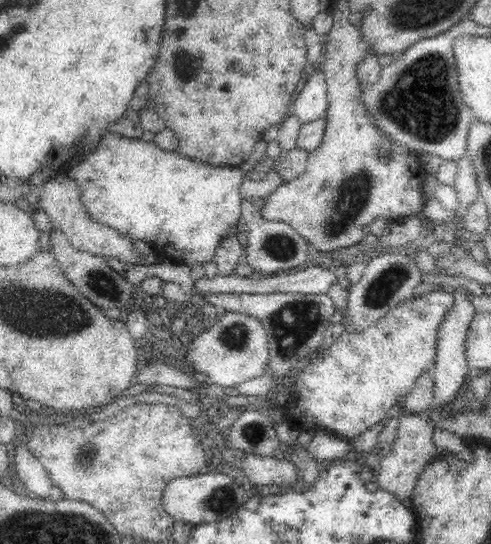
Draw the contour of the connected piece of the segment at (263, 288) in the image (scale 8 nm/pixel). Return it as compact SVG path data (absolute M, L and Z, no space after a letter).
M319 263L317 265L307 265L302 270L296 270L295 272L289 272L288 275L272 276L260 276L255 274L253 277L243 277L240 275L221 277L221 275L215 275L214 279L207 279L203 277L200 281L194 284L193 292L195 294L203 294L203 292L225 292L225 293L247 293L247 294L273 294L273 293L299 293L299 294L327 294L329 289L338 284L339 273L335 269L331 269Z

